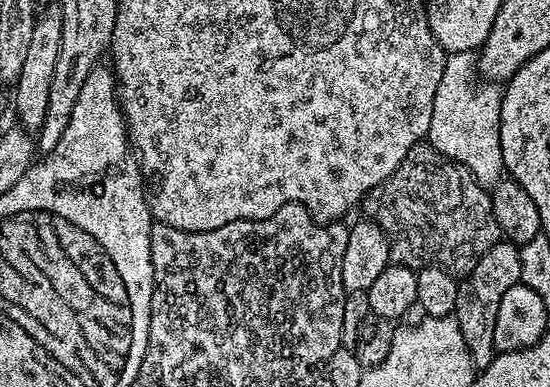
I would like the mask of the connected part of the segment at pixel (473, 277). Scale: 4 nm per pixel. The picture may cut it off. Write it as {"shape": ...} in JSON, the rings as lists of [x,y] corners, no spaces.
{"shape":[[[504,239],[497,241],[495,247],[491,247],[491,251],[487,251],[479,263],[475,263],[471,272],[460,278],[453,316],[457,318],[459,331],[463,331],[463,343],[469,352],[469,358],[473,360],[474,370],[483,370],[493,362],[495,319],[499,315],[499,302],[520,280],[520,248]]]}

